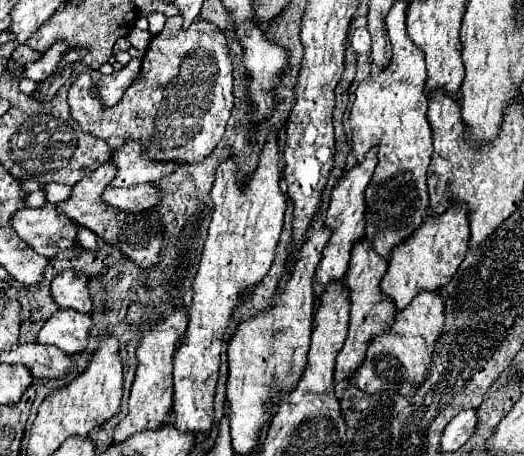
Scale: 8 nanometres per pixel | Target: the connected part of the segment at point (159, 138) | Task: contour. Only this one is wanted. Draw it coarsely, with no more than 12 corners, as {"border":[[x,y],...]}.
{"border":[[169,18],[123,102],[69,106],[111,148],[203,162],[233,110],[227,40]]}

